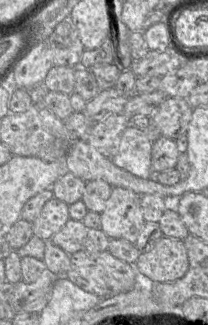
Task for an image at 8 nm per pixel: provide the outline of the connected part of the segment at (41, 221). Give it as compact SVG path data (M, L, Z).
M53 197L32 222L34 236L50 241L69 219L69 205Z

